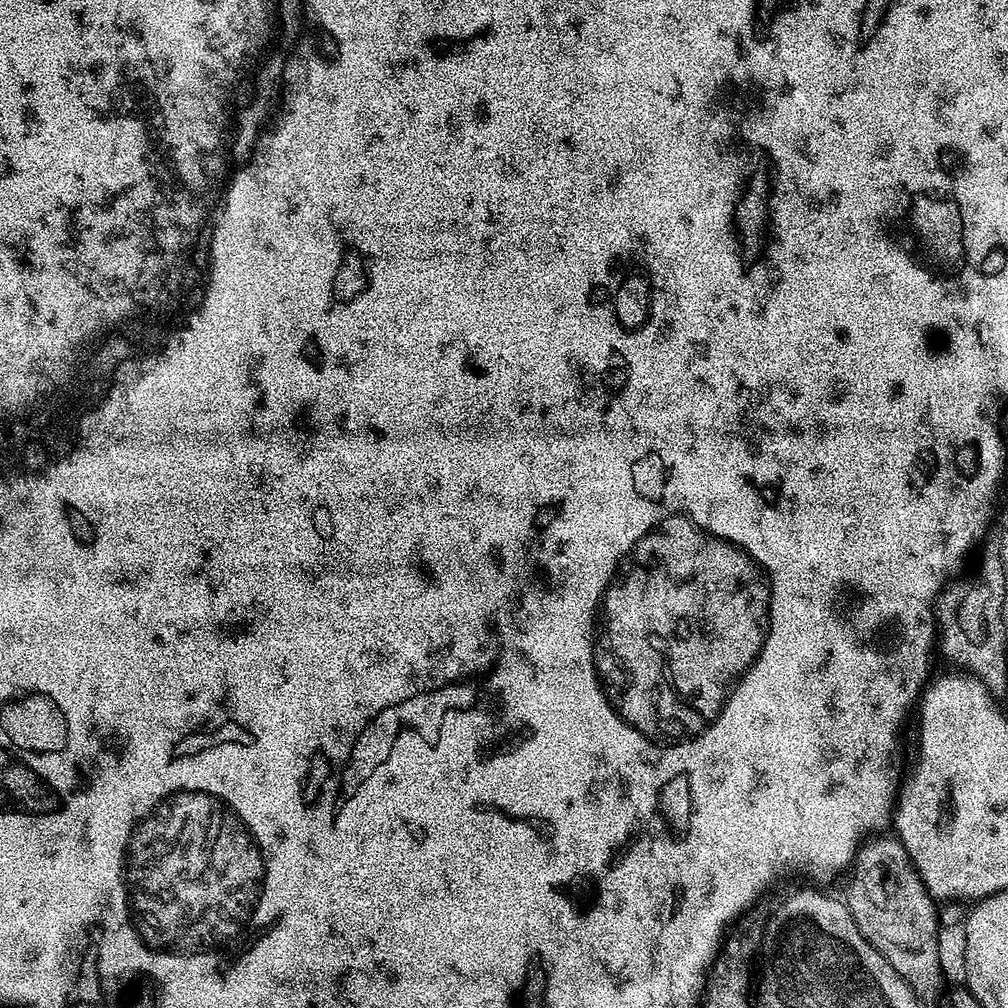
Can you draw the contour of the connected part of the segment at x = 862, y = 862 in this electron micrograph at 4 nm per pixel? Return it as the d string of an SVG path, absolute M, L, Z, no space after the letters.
M880 834L865 839L849 871L844 901L859 932L898 971L921 999L927 1000L937 992L942 978L940 942L938 940L937 903L929 895L905 847L895 837Z

